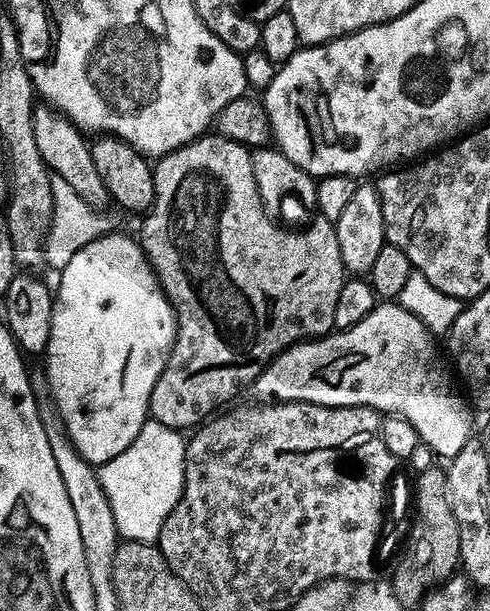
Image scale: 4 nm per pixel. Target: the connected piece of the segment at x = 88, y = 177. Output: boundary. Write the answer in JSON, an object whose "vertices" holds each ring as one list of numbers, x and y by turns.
{"vertices":[[48,105,38,106,34,110,33,120,35,145,39,145,39,153,43,157,45,166,53,175,63,177,63,181,67,181,67,185,71,185,71,189,79,193,84,203,88,203,94,209,104,208,101,206,110,202,109,190,107,185,103,185,103,177,99,177,99,169,95,169,95,157,90,140,72,121]]}

